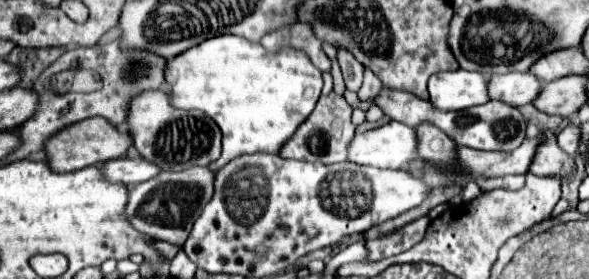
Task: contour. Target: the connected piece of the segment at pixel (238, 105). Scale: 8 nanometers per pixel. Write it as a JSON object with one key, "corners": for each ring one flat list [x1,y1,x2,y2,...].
{"corners":[[220,35,206,39,186,53,180,53,166,63,166,83,170,103,178,109,198,109,210,115,222,131,222,155,218,161,210,163,212,173,216,173,230,159,244,153,278,153,282,143,292,137,302,119,306,119,322,91,320,71,310,63,308,55,296,49,284,49,280,53,268,53,260,43,246,41,238,35]]}

